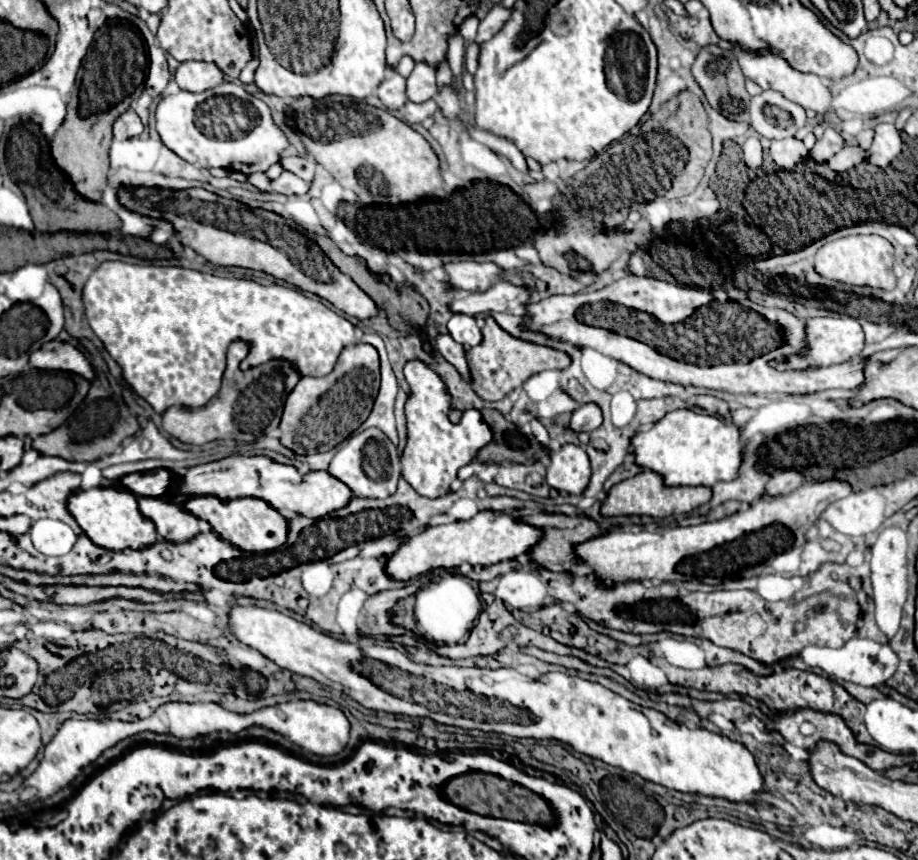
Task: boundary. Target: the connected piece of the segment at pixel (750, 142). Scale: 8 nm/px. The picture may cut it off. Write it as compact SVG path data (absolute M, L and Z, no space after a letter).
M756 137L747 139L741 147L742 161L752 170L758 169L763 162L763 148Z

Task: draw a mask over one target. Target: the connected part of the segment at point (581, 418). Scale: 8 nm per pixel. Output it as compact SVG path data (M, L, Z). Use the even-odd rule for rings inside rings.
M587 403L587 405L581 405L579 409L573 411L573 417L571 417L569 427L575 433L581 433L581 431L591 433L593 429L597 429L601 425L601 421L603 421L601 409L595 403Z

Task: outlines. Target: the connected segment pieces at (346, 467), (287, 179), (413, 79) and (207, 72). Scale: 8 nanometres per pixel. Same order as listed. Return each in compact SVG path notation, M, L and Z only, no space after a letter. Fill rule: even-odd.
M375 427L365 429L361 433L351 435L339 451L335 453L327 473L341 483L345 483L355 497L367 497L367 499L387 499L397 489L397 479L401 473L399 467L399 455L395 445L387 439L383 431L377 431Z
M283 171L277 179L271 181L273 191L283 193L283 195L303 195L309 191L309 183L293 175L291 171Z
M417 63L411 77L407 79L407 97L413 103L423 103L431 99L435 91L435 75L437 71L425 63Z
M185 61L175 71L175 83L179 89L201 93L223 81L223 71L215 63L207 61Z

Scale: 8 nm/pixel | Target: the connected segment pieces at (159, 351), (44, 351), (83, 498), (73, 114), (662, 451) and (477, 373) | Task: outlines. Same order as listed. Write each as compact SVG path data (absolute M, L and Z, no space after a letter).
M105 261L85 283L83 305L91 329L107 353L121 365L125 381L157 413L173 405L203 407L221 387L225 353L229 343L237 339L249 343L249 355L241 361L243 371L271 359L283 359L293 363L301 377L323 377L331 373L343 347L357 341L357 327L353 323L321 301L309 299L298 288L279 284L265 287L247 279L225 279L179 266Z
M49 341L41 345L37 351L30 354L29 363L35 369L69 371L81 375L87 381L95 379L95 371L87 357L75 345L63 341Z
M95 487L91 491L77 491L69 497L67 505L69 513L75 517L83 533L99 547L109 551L129 549L145 549L157 541L157 531L149 519L145 519L137 507L137 499L129 491L121 491L117 487Z
M77 87L67 103L65 121L55 133L49 153L51 153L55 167L59 167L65 173L65 177L73 183L73 189L77 191L77 195L81 195L83 199L101 201L101 191L107 185L107 173L109 173L109 147L113 139L111 125L115 117L119 117L129 107L129 103L131 103L131 97L127 97L125 101L121 101L117 107L113 107L107 113L91 115L87 119L81 119L77 115Z
M677 409L659 419L651 429L637 431L631 437L631 449L635 463L661 475L663 483L669 487L713 487L715 481L737 477L737 467L741 463L741 431L713 415Z
M493 317L485 319L485 327L481 329L481 333L483 341L467 349L467 365L471 373L469 385L483 401L499 401L515 387L521 387L521 383L525 383L525 379L529 379L531 375L547 369L565 369L569 365L569 357L565 353L515 339L507 331L503 331L493 321Z

